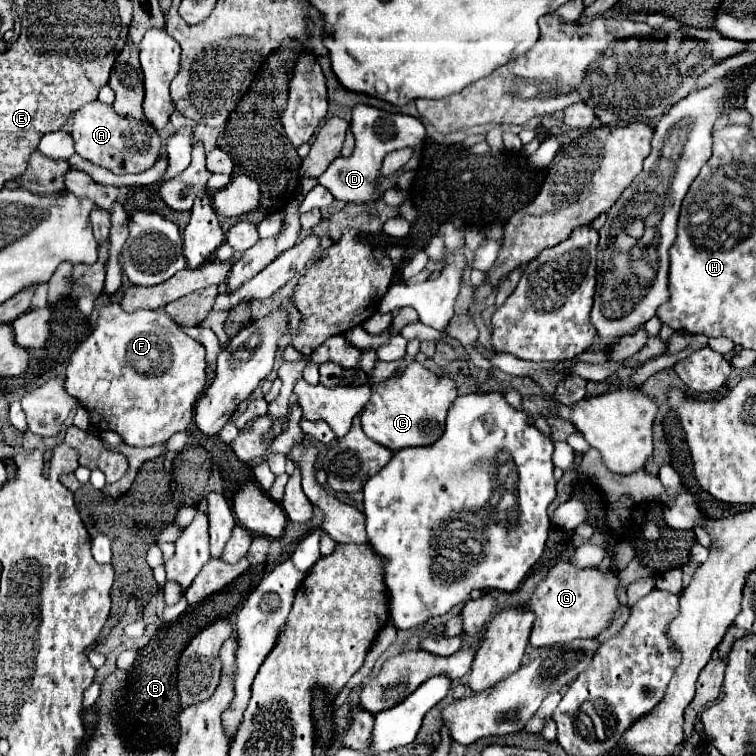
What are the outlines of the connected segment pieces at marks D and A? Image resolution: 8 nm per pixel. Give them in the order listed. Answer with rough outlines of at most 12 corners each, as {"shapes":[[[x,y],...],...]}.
{"shapes":[[[354,106],[354,152],[316,178],[338,202],[370,204],[384,156],[420,146],[414,116]],[[98,100],[74,114],[82,158],[114,174],[152,168],[160,136]]]}

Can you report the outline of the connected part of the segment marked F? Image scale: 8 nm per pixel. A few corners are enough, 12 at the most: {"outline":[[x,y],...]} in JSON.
{"outline":[[100,306],[66,366],[98,430],[164,444],[206,388],[158,310]]}

